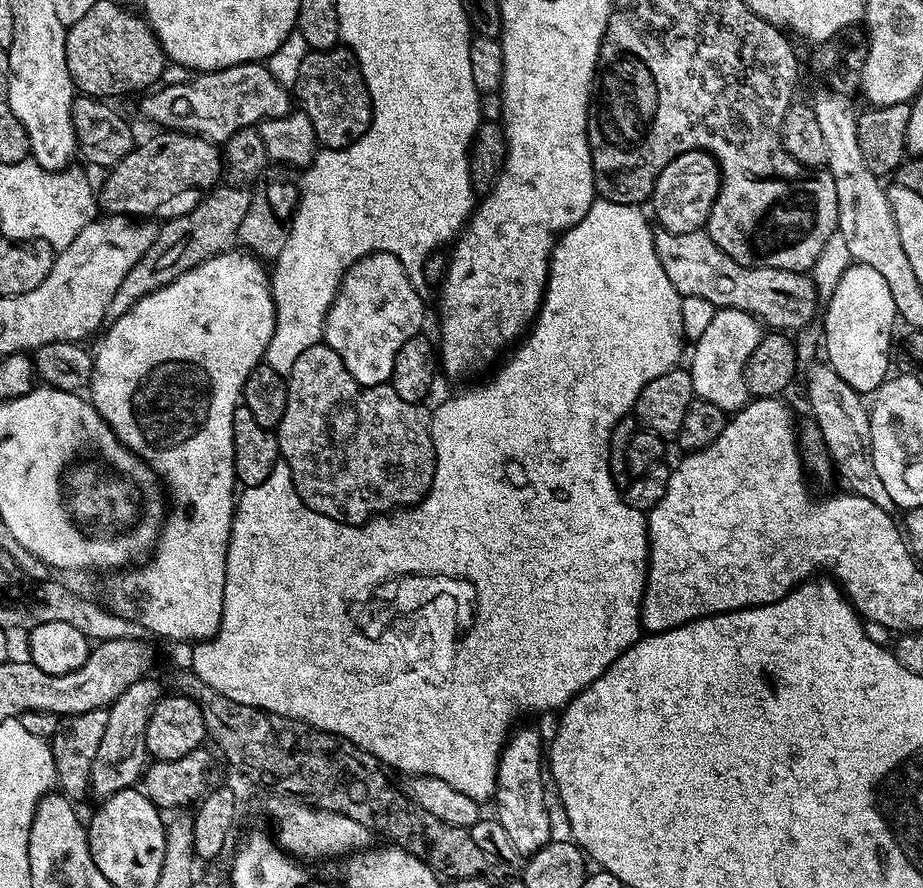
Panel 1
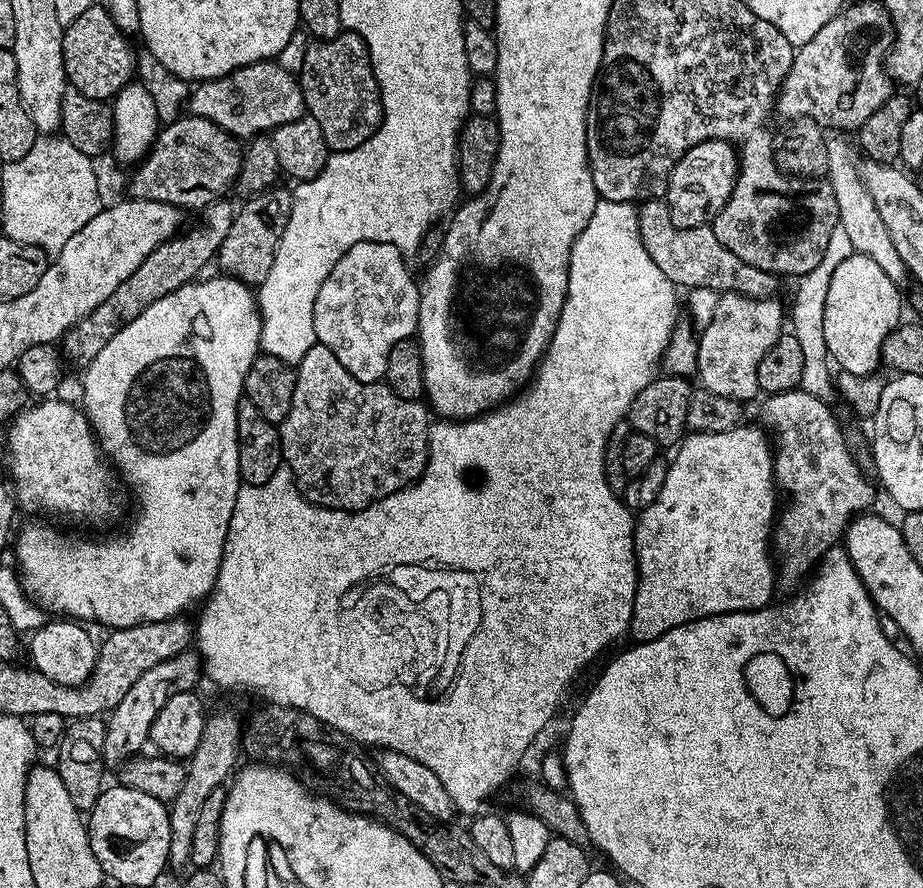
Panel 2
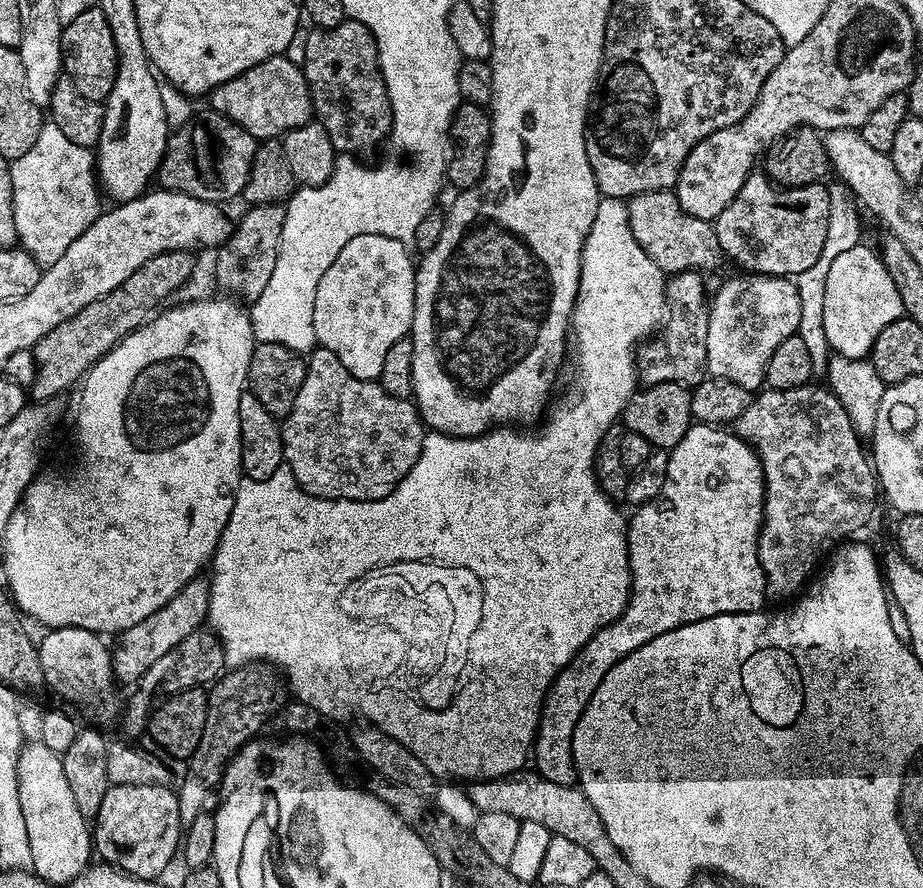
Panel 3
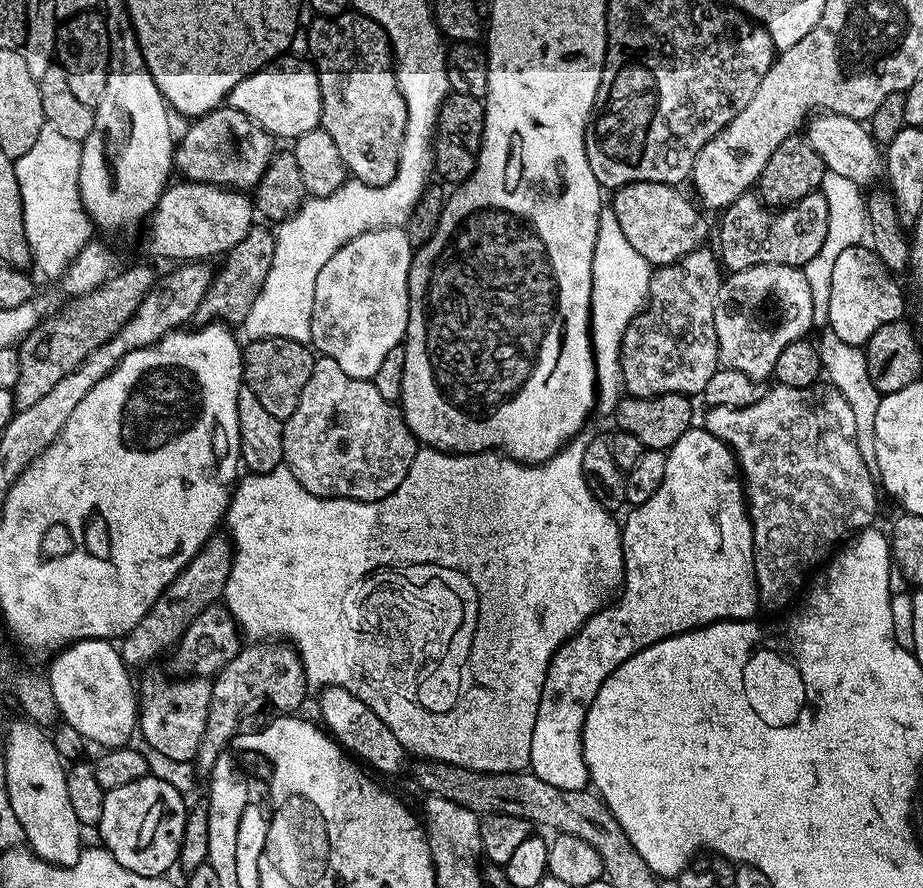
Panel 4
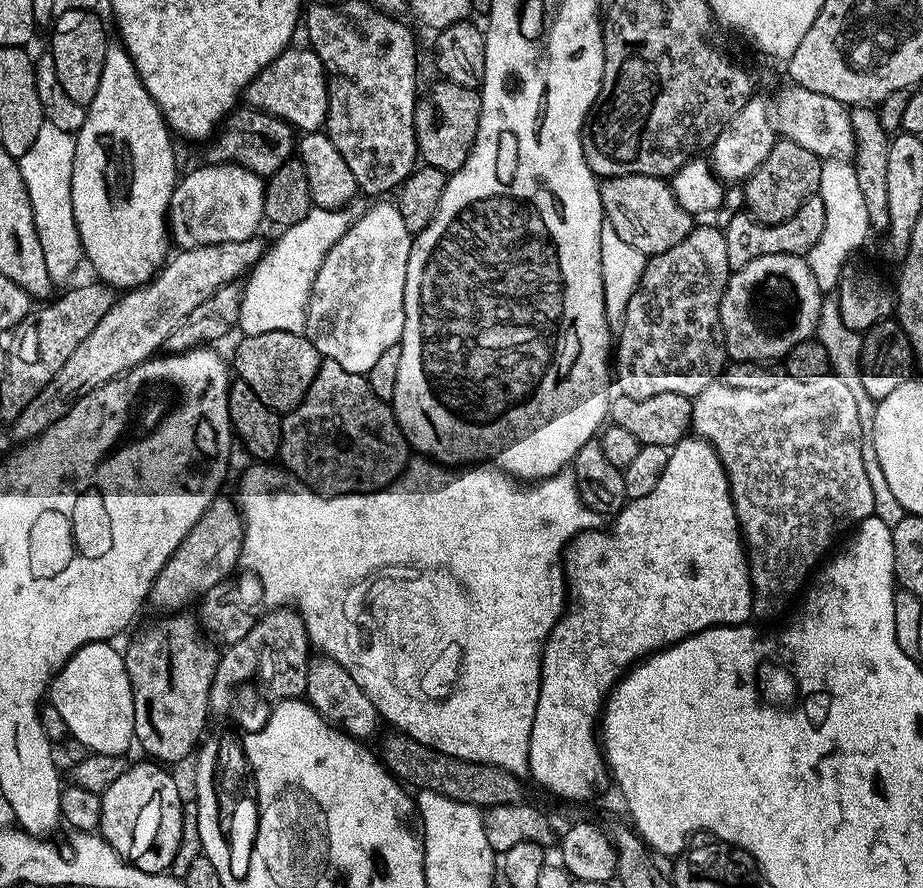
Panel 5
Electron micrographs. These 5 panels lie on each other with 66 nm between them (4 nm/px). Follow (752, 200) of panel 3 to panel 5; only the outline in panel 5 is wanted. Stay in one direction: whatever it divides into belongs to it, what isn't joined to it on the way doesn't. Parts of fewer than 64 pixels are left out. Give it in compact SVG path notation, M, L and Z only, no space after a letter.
M819 194L811 196L798 210L794 218L781 224L763 224L758 222L747 211L740 213L732 220L732 225L726 228L726 258L729 269L735 270L746 266L754 258L762 258L766 254L790 254L791 256L807 257L811 248L822 238L822 229L826 226L826 206L822 206Z

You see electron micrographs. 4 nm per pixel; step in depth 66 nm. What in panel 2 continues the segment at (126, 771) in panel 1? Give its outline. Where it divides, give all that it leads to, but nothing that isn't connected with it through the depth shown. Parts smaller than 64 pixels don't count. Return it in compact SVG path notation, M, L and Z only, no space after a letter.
M194 650L180 652L174 659L167 659L166 662L158 663L151 670L144 674L132 686L129 692L118 702L113 712L109 713L105 721L106 738L101 744L105 765L114 768L121 767L125 761L139 755L151 739L154 718L157 711L164 708L166 702L174 694L195 691L198 682L203 679L203 659Z

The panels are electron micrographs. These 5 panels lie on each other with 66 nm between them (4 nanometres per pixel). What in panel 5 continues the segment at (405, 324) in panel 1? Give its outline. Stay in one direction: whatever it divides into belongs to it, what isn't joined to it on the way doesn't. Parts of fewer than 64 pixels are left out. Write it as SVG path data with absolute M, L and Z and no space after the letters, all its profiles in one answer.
M376 202L369 212L349 223L346 234L326 254L308 295L308 312L304 316L303 335L320 351L325 360L338 362L350 374L365 375L390 346L399 344L404 329L404 291L406 262L410 262L413 233L406 230L402 214L395 203Z

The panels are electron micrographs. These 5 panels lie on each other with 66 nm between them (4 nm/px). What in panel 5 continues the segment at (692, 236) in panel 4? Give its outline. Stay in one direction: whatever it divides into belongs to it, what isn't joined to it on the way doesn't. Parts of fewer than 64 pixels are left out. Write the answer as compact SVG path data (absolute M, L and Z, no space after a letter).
M642 174L610 176L600 184L600 197L607 224L618 230L622 242L634 246L634 250L646 258L662 254L670 250L670 246L678 246L678 242L693 230L693 213L680 205L667 179Z

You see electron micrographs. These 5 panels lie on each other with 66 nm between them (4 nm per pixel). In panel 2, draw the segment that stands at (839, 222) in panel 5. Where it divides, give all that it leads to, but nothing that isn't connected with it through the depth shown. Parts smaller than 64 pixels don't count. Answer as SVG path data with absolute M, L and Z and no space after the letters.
M837 227L834 234L830 234L830 242L822 254L822 262L814 266L806 275L799 277L800 289L790 304L790 335L798 338L798 346L802 349L802 382L803 391L814 394L819 400L831 401L834 396L834 372L828 369L830 364L830 349L824 319L826 318L826 290L830 290L830 277L834 270L838 270L838 262L852 253L850 238L846 238L846 230Z

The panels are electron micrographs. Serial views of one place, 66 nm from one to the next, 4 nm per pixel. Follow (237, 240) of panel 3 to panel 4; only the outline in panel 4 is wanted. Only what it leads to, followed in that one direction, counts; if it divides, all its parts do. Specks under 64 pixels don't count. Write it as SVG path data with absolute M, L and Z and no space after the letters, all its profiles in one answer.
M260 226L251 228L246 238L242 238L242 242L238 242L238 246L231 248L219 261L220 269L218 267L215 269L212 283L209 284L196 311L194 320L197 325L203 326L213 322L225 326L243 325L246 314L250 314L250 306L270 270L270 262L274 258L276 237L271 227L264 227L266 228Z

